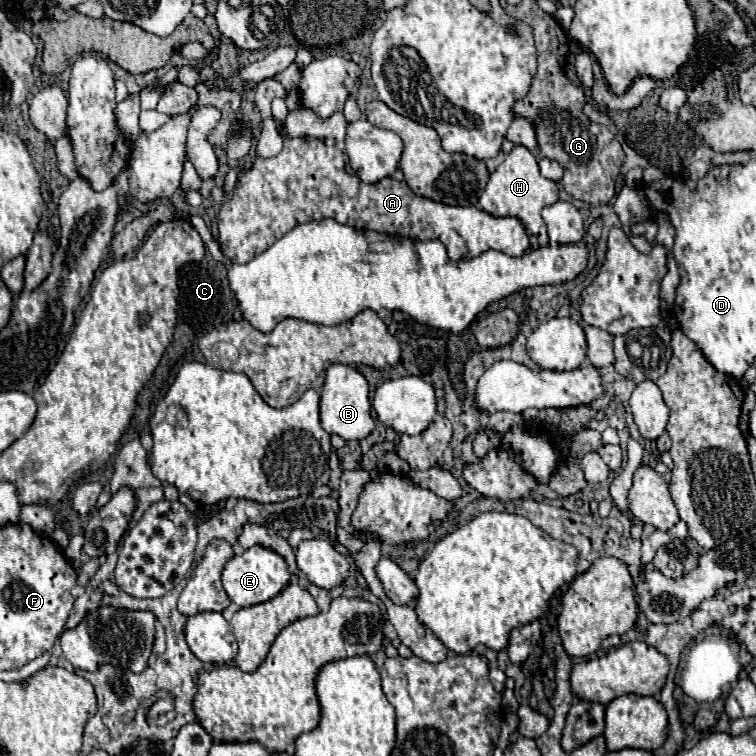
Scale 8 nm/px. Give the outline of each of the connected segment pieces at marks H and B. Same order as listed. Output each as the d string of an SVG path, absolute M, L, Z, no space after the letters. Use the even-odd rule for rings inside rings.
M516 145L506 155L506 159L498 165L498 169L490 175L488 185L486 185L478 205L486 213L496 215L496 217L506 217L506 215L518 217L522 221L522 225L526 227L528 235L538 235L540 227L544 225L542 215L540 215L542 207L552 205L556 201L558 201L558 185L554 181L550 181L550 179L540 175L538 161L536 161L536 157L526 147Z
M334 363L326 371L326 381L320 393L320 425L330 435L340 435L342 439L364 439L374 429L370 415L370 397L366 379L352 367Z

